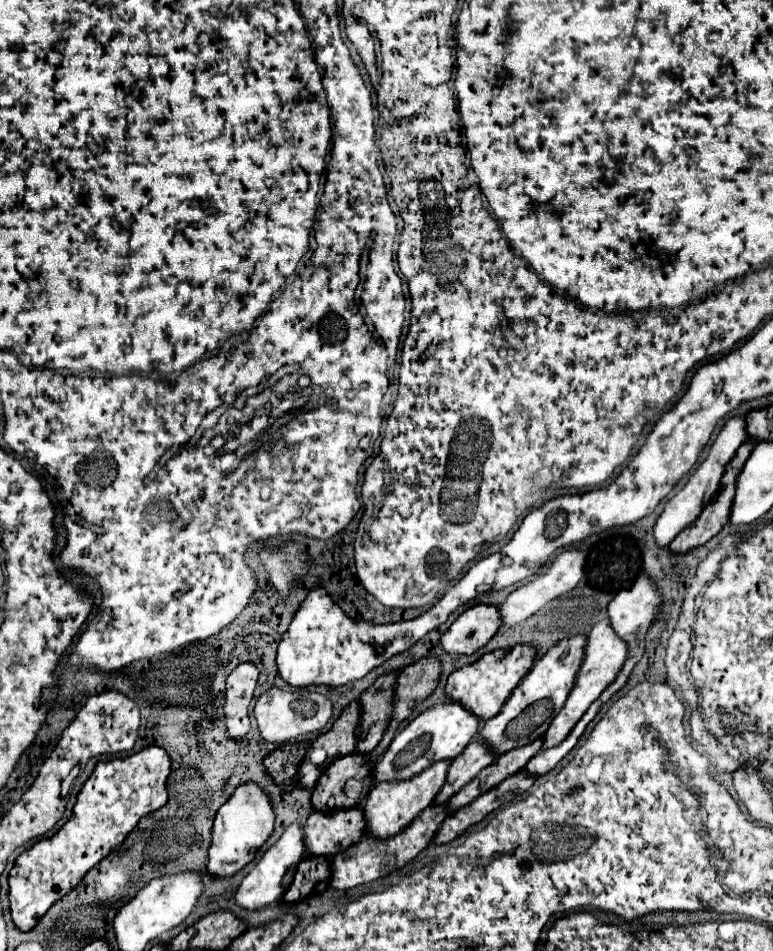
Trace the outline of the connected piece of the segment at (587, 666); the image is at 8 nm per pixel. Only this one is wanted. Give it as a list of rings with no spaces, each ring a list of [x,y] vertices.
[[[608,618],[600,620],[592,630],[590,634],[586,636],[586,648],[584,648],[584,664],[580,664],[580,674],[576,676],[576,682],[574,682],[574,688],[572,688],[572,694],[568,694],[568,700],[564,704],[564,708],[560,710],[560,714],[556,714],[556,718],[550,722],[546,734],[544,734],[544,748],[552,748],[552,746],[558,746],[566,736],[568,736],[568,730],[572,730],[572,726],[582,718],[582,714],[588,710],[588,706],[604,692],[604,688],[616,678],[616,674],[620,672],[624,660],[626,660],[626,644],[624,640],[620,640],[614,630],[610,628],[610,622]]]

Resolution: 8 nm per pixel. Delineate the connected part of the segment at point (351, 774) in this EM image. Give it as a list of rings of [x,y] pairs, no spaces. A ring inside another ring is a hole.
[[[348,754],[332,762],[332,766],[324,770],[324,774],[318,778],[312,790],[314,810],[330,814],[336,810],[346,810],[356,806],[356,802],[344,794],[344,786],[350,778],[354,778],[354,780],[364,780],[364,784],[370,788],[372,786],[370,770],[372,766],[366,764],[366,756],[362,754]]]

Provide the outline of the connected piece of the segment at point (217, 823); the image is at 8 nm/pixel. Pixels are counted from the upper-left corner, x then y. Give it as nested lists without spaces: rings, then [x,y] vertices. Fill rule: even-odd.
[[[242,784],[230,796],[230,800],[218,810],[212,826],[212,846],[208,850],[206,872],[210,878],[228,878],[250,864],[268,840],[274,826],[274,810],[268,796],[256,784]]]

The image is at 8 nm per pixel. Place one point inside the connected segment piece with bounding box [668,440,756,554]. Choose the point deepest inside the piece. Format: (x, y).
(715, 515)

